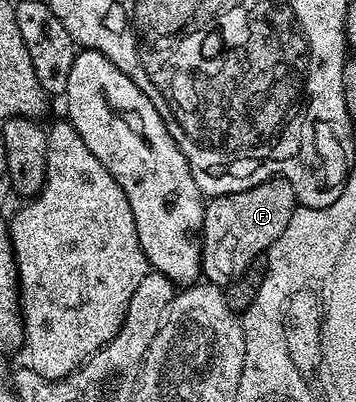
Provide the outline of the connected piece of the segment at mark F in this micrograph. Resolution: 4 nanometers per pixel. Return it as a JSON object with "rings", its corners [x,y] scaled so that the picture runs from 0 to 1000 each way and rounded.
{"rings":[[[761,440],[753,450],[722,450],[697,470],[646,485],[593,493],[573,515],[573,572],[562,580],[562,659],[567,689],[587,709],[638,714],[683,689],[722,657],[719,639],[739,642],[756,614],[803,575],[815,535],[837,517],[826,465],[798,440]]]}

